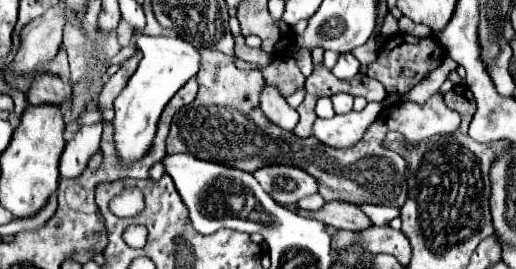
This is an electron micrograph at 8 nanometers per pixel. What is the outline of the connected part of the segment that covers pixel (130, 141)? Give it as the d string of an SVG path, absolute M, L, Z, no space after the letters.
M141 35L137 39L137 47L143 53L137 71L129 79L127 87L115 99L115 145L117 153L125 163L133 163L141 159L155 137L157 121L161 111L169 103L169 99L199 71L201 55L199 49L191 43L185 43L181 37L147 37Z

